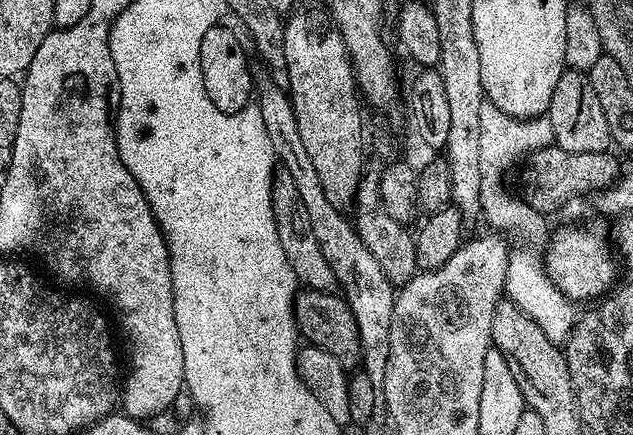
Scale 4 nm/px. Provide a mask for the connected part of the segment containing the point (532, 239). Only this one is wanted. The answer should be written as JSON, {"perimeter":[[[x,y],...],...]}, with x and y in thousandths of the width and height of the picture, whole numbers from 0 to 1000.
{"perimeter":[[[768,230],[760,251],[760,287],[755,294],[755,338],[758,352],[755,382],[760,384],[761,437],[758,439],[758,478],[763,503],[768,501],[779,531],[799,538],[803,529],[831,524],[834,538],[831,556],[837,566],[850,570],[864,568],[872,552],[874,526],[866,520],[867,506],[855,487],[842,487],[826,457],[810,455],[804,441],[790,425],[799,395],[815,379],[836,349],[844,343],[856,343],[874,333],[874,292],[864,264],[840,269],[836,276],[821,276],[780,244],[776,232]]]}

